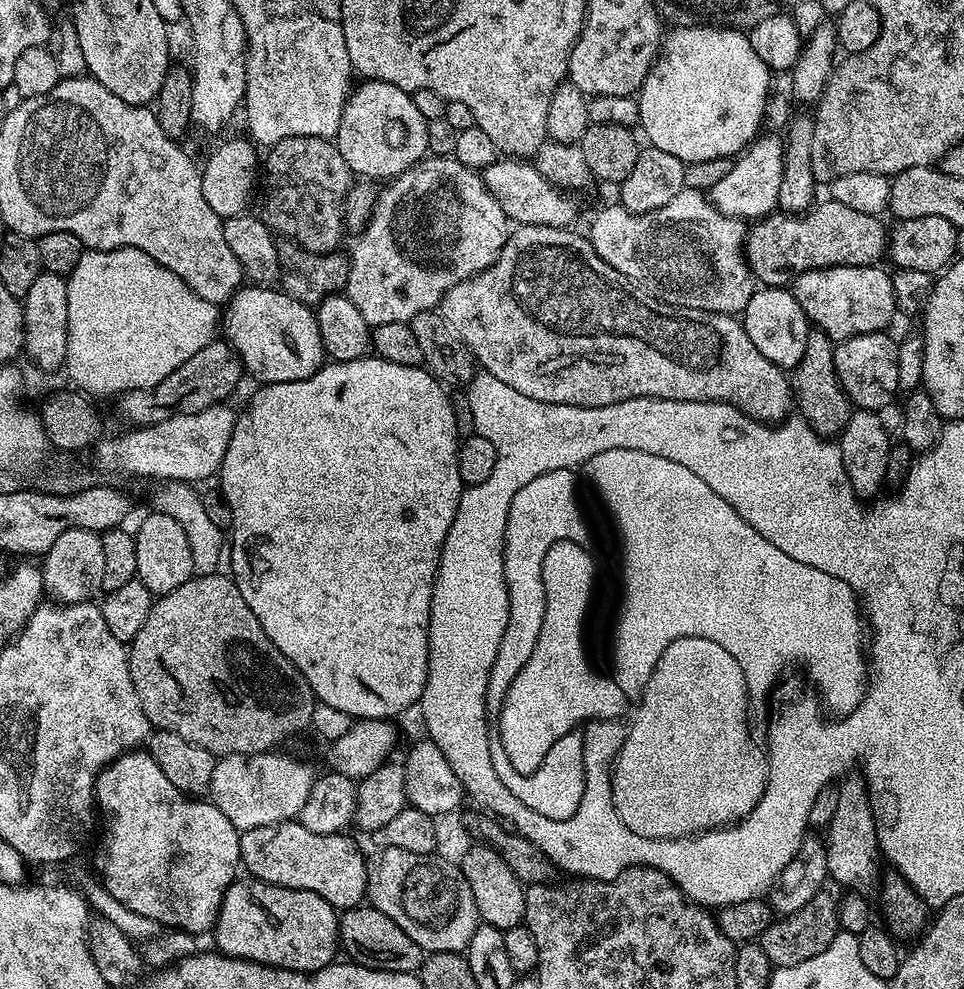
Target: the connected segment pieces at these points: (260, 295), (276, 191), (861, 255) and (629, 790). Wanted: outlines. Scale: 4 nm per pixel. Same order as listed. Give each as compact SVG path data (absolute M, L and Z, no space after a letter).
M272 286L241 287L223 309L222 336L239 356L245 373L261 385L305 380L326 363L315 311Z
M295 136L271 145L269 152L262 172L262 218L266 225L279 237L311 253L337 251L346 232L344 199L352 188L354 174L335 143L327 137Z
M831 198L796 215L775 211L753 223L746 232L748 268L764 286L788 286L803 272L838 266L876 266L881 263L890 239L889 229L878 216L850 210Z
M680 640L673 644L660 660L660 665L652 672L647 673L644 684L644 693L640 696L640 705L632 716L632 724L627 725L624 733L624 741L620 747L620 753L616 755L616 762L610 771L612 774L612 803L616 808L616 816L621 825L627 828L632 836L641 836L651 840L679 840L707 832L713 828L722 828L739 822L754 810L754 806L762 798L764 787L768 784L768 762L766 752L752 741L753 729L750 726L742 726L742 716L730 716L730 704L728 702L750 702L746 678L742 674L742 666L722 646L709 643L709 640Z

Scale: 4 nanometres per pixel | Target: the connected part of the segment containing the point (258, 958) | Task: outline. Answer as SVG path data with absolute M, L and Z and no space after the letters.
M255 878L237 879L222 898L214 925L215 951L291 972L317 972L338 956L337 909L310 890L283 888Z

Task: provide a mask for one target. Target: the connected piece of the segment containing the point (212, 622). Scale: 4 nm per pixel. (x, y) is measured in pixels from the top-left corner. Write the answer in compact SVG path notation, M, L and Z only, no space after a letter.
M196 574L191 580L182 582L178 590L170 590L164 596L153 599L150 614L146 614L146 622L142 622L142 630L127 645L130 678L134 682L134 690L138 694L138 702L142 702L142 710L146 714L149 725L161 732L173 732L178 738L186 738L186 742L194 742L194 746L202 746L202 750L210 750L213 756L232 756L242 754L249 756L255 752L266 752L277 747L279 740L287 738L291 732L307 729L312 723L312 706L314 697L310 686L300 677L300 672L277 648L272 639L262 630L258 618L254 618L254 610L246 606L246 598L238 590L236 581L224 574Z

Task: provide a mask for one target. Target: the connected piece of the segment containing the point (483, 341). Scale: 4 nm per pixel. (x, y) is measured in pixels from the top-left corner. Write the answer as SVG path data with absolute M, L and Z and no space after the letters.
M537 224L519 225L504 243L500 256L485 272L479 272L468 280L458 282L442 301L442 314L446 322L464 341L476 363L483 371L494 374L506 382L506 386L514 386L518 394L526 394L526 398L538 398L538 402L565 404L566 406L610 406L614 402L626 402L630 398L658 398L659 400L689 400L690 402L722 402L741 408L748 416L761 422L780 422L789 415L794 404L794 393L785 369L779 368L770 358L765 358L758 351L758 346L750 342L750 334L746 334L743 323L735 315L727 312L707 312L697 308L675 308L666 304L650 292L644 291L629 276L614 270L594 250L591 239L587 235L579 236L571 227L555 228L554 226L538 226Z

